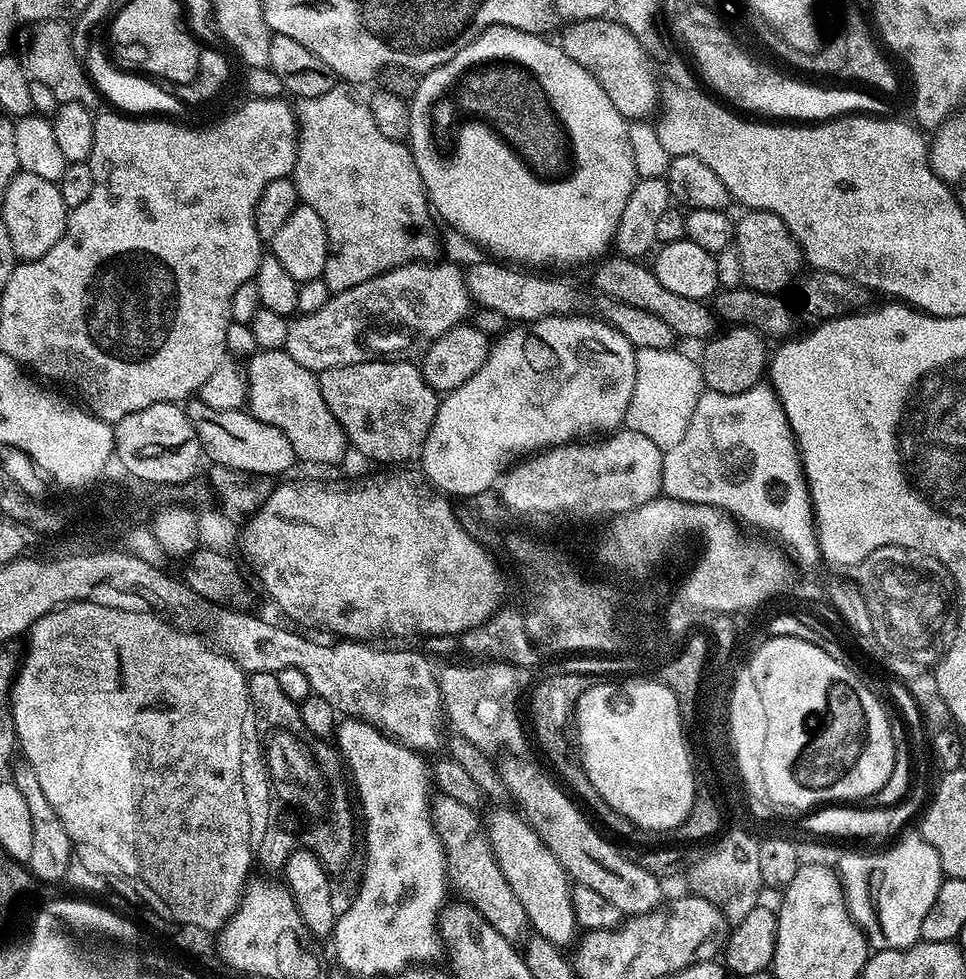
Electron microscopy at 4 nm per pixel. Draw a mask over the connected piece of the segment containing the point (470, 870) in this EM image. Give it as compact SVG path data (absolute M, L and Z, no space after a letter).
M445 797L439 801L431 805L430 815L444 846L449 885L453 885L461 893L459 895L480 913L481 919L503 939L509 942L519 941L517 939L528 926L527 916L490 851L490 844L482 831L481 819L477 818L471 807L454 799Z

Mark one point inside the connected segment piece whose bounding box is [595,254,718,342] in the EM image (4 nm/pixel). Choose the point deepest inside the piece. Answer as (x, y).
(626, 279)

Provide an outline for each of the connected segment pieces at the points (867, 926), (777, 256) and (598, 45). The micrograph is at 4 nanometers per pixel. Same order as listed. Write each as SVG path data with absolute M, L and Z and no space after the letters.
M916 830L906 833L885 852L846 853L840 860L838 875L848 913L876 950L911 948L920 940L922 918L926 918L930 906L934 906L940 883L946 879L938 850Z
M748 210L743 213L745 216L741 220L735 221L736 234L734 237L734 247L738 258L742 264L742 281L747 287L754 291L768 292L780 294L783 288L793 283L798 276L801 275L802 253L799 244L790 234L790 230L786 226L786 222L782 222L780 216L776 216L772 212L758 212Z
M612 18L577 20L569 23L566 28L564 37L558 40L559 47L599 82L602 90L606 90L606 98L614 102L614 110L618 110L618 114L631 122L637 118L651 117L657 111L656 80L647 68L649 65L644 51L630 30Z

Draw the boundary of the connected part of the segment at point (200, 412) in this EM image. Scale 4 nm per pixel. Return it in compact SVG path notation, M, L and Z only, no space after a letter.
M192 398L187 401L186 411L190 418L190 426L194 426L196 444L202 449L203 455L205 452L209 456L212 464L221 464L230 466L234 470L257 472L263 476L276 478L279 477L279 472L284 472L291 464L297 463L286 434L254 418L247 410L239 412L214 410L214 406L206 406L206 402Z

